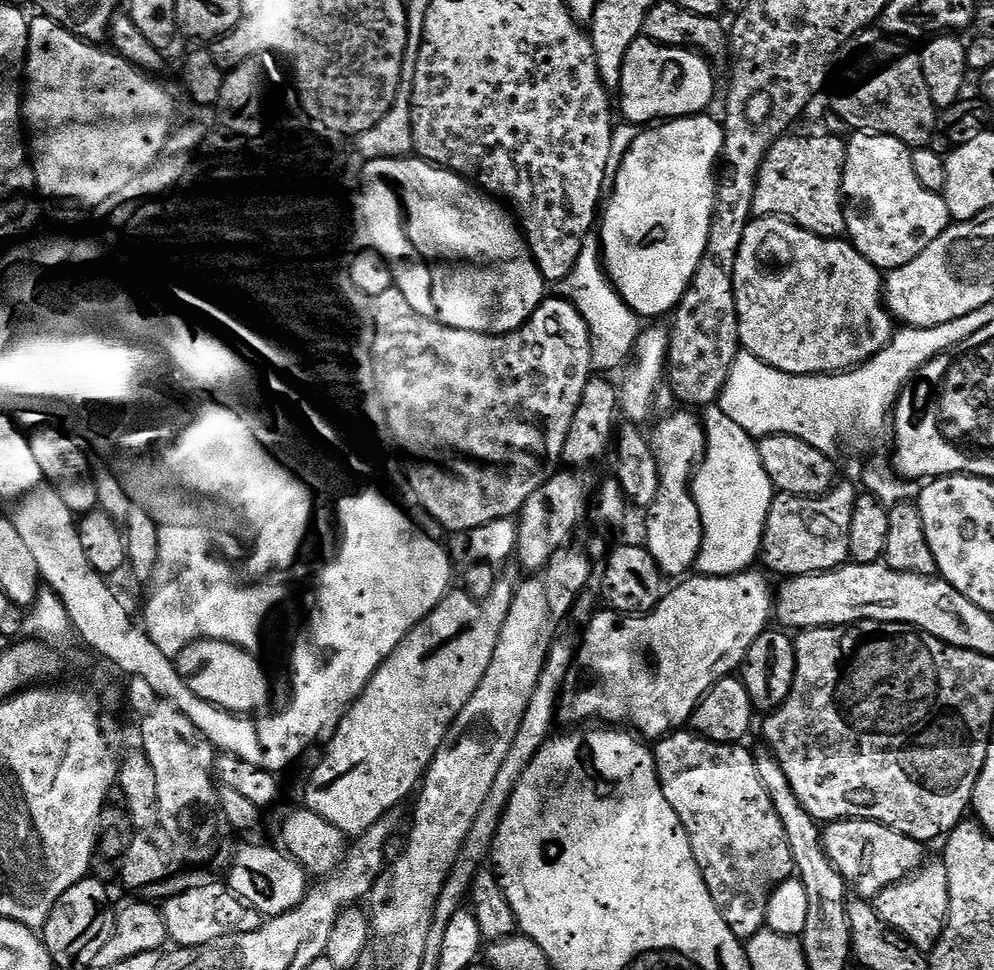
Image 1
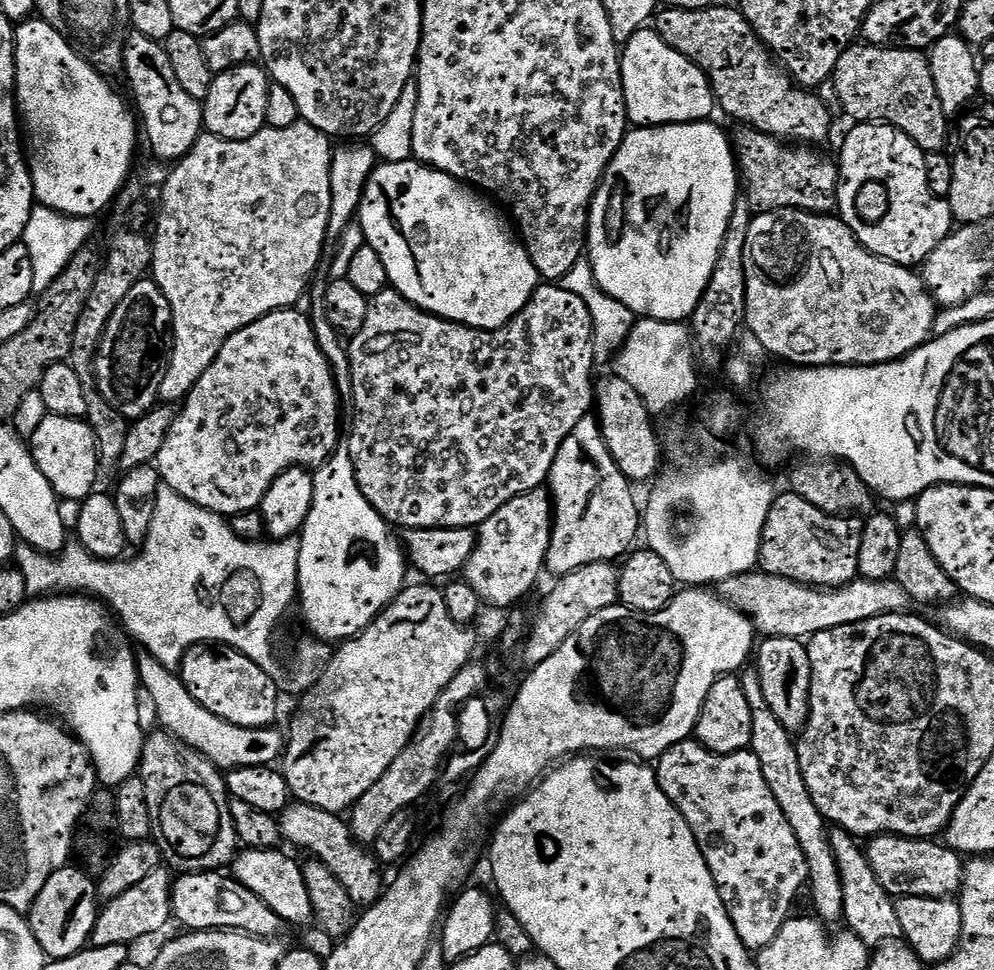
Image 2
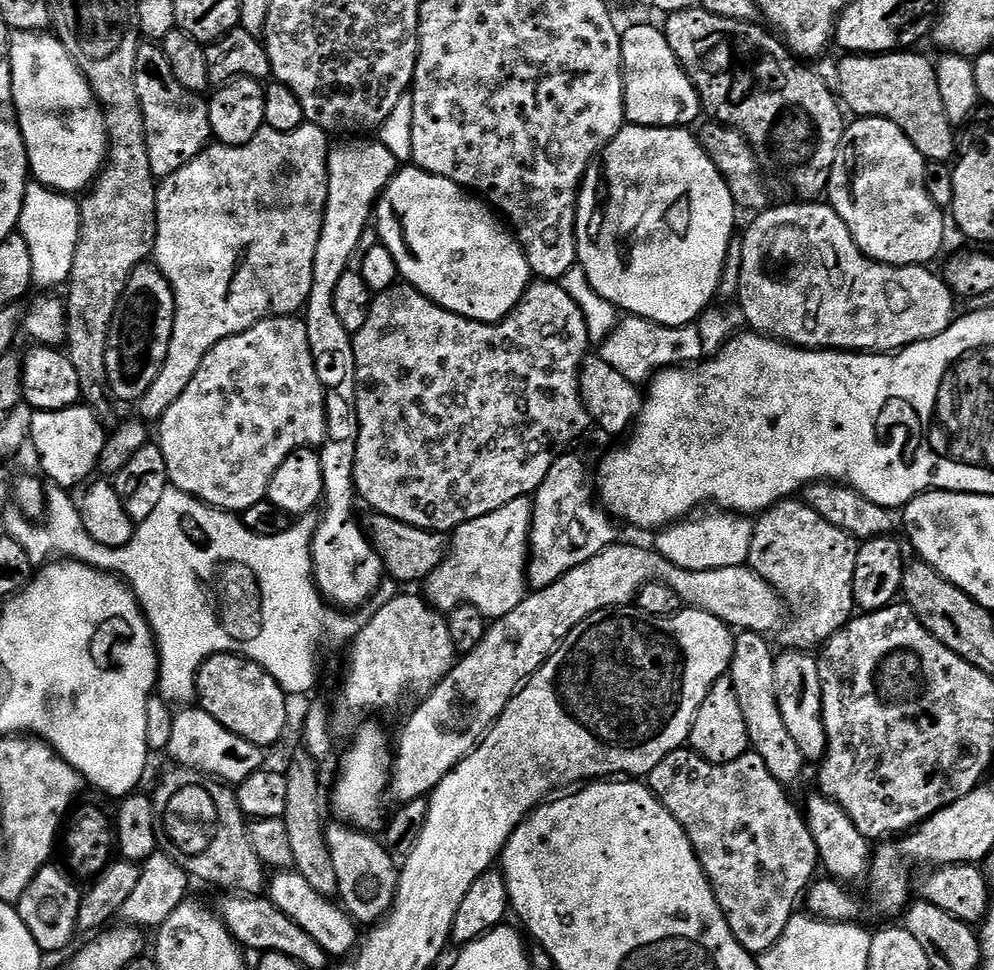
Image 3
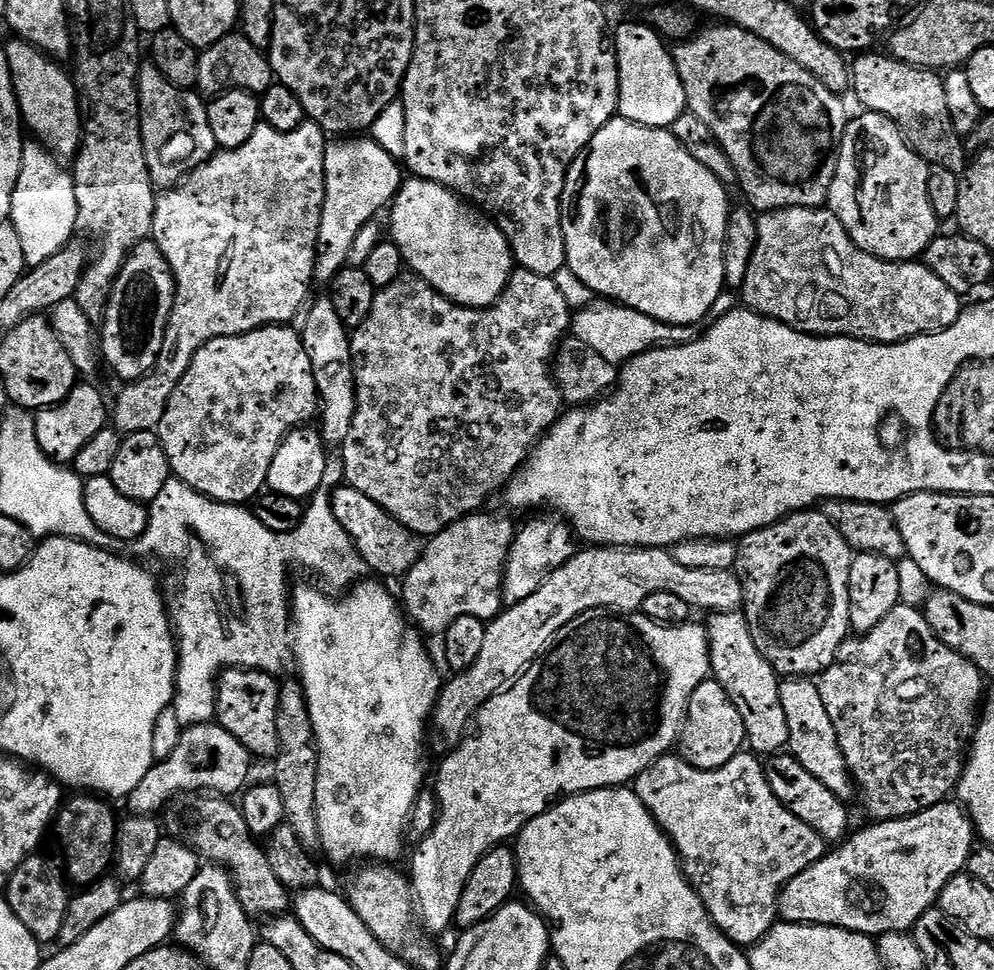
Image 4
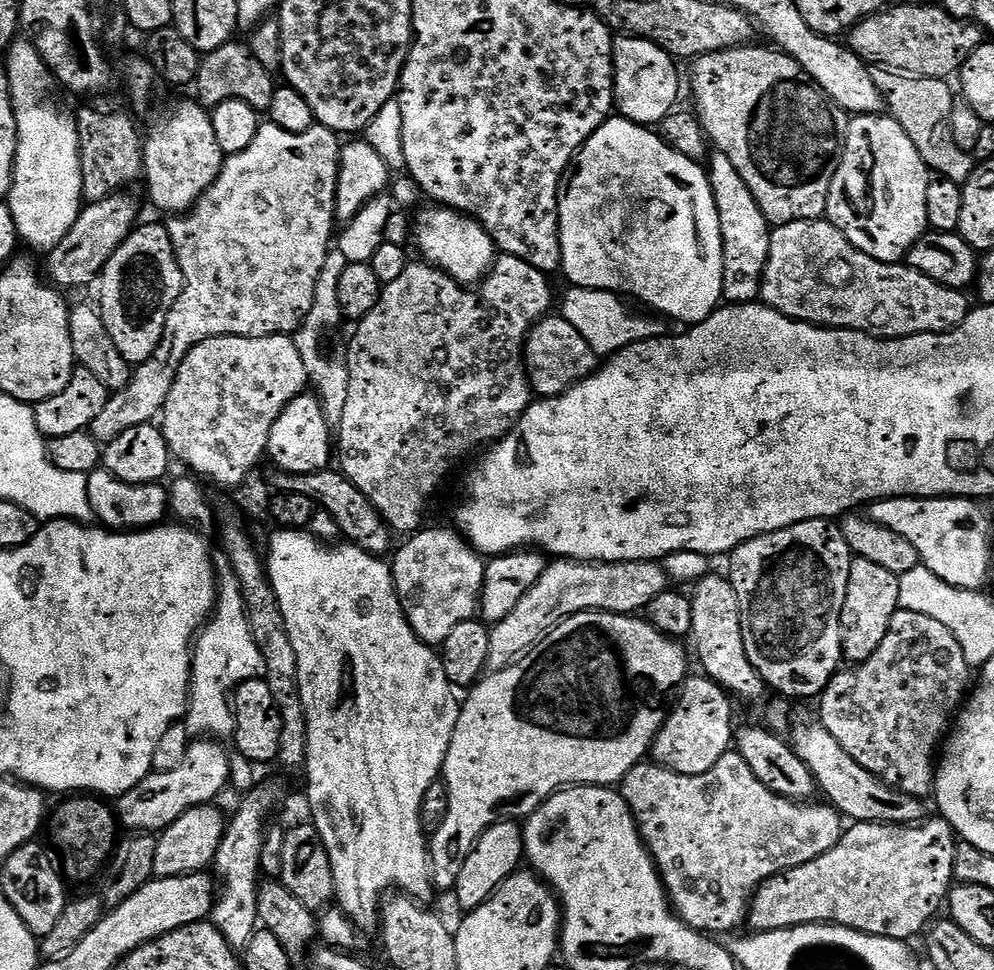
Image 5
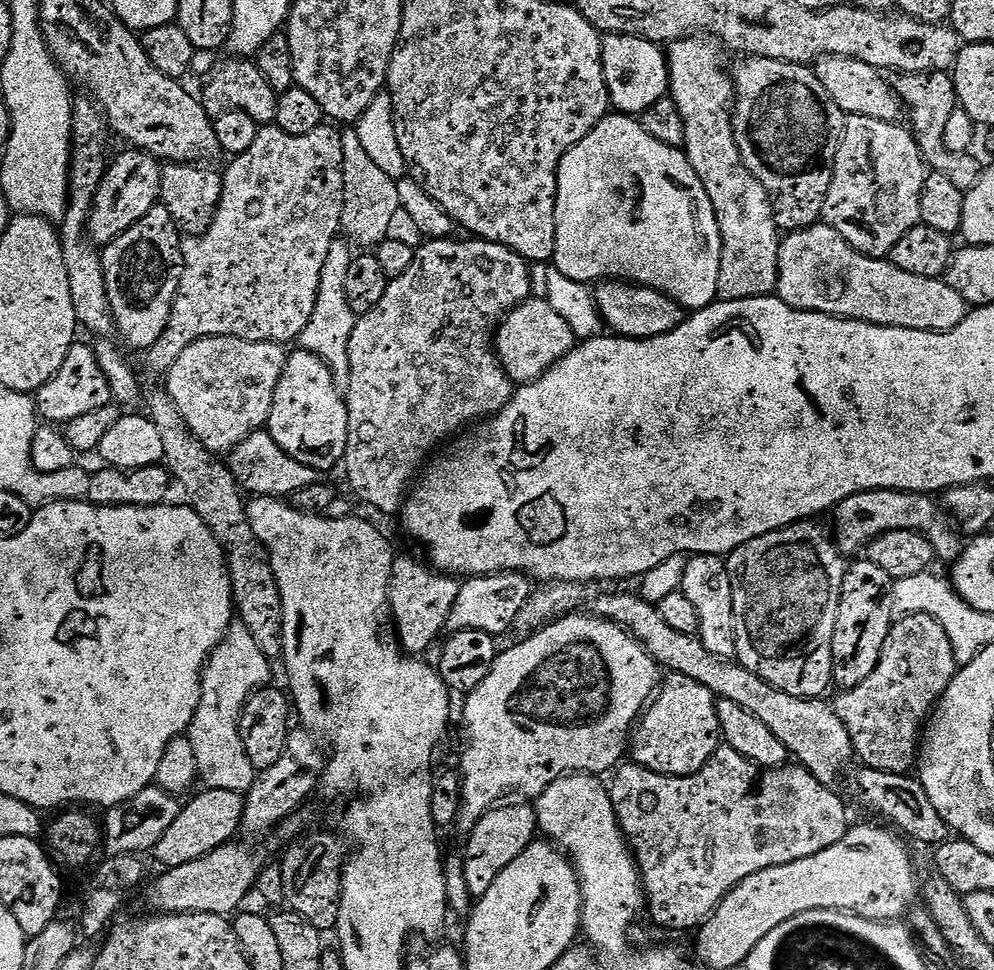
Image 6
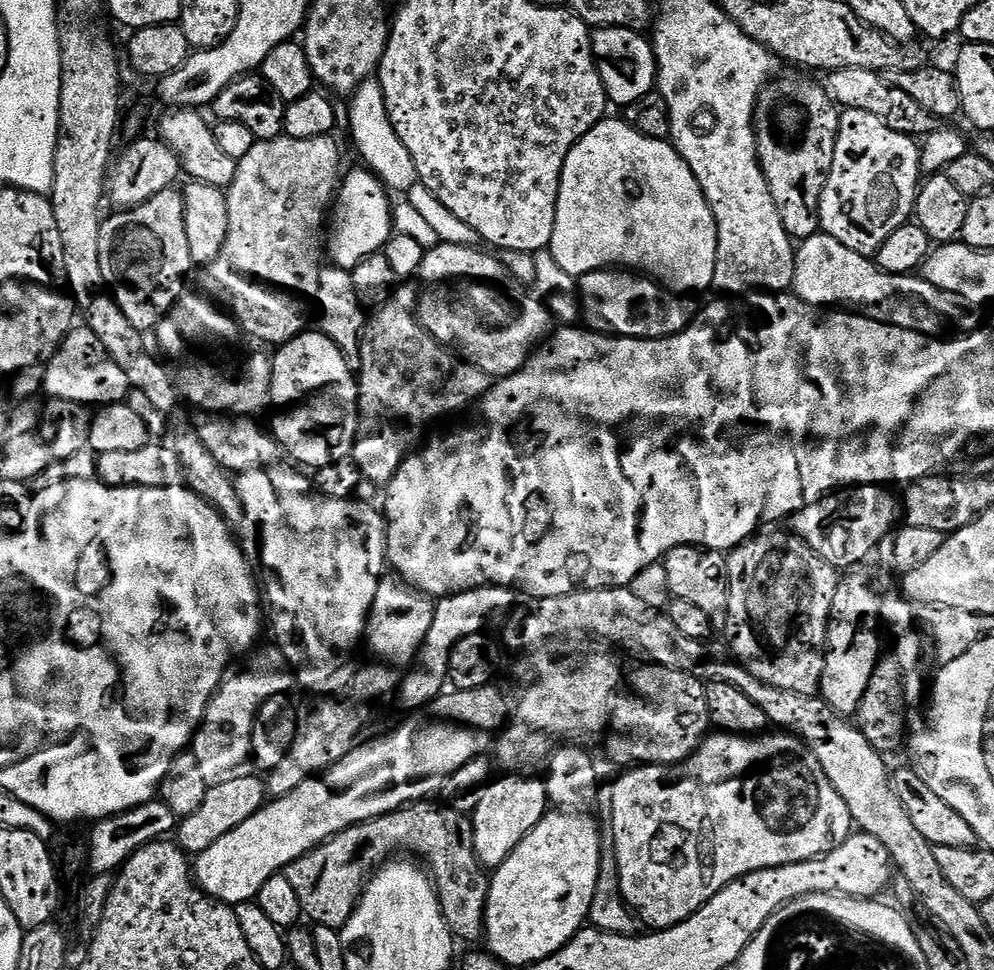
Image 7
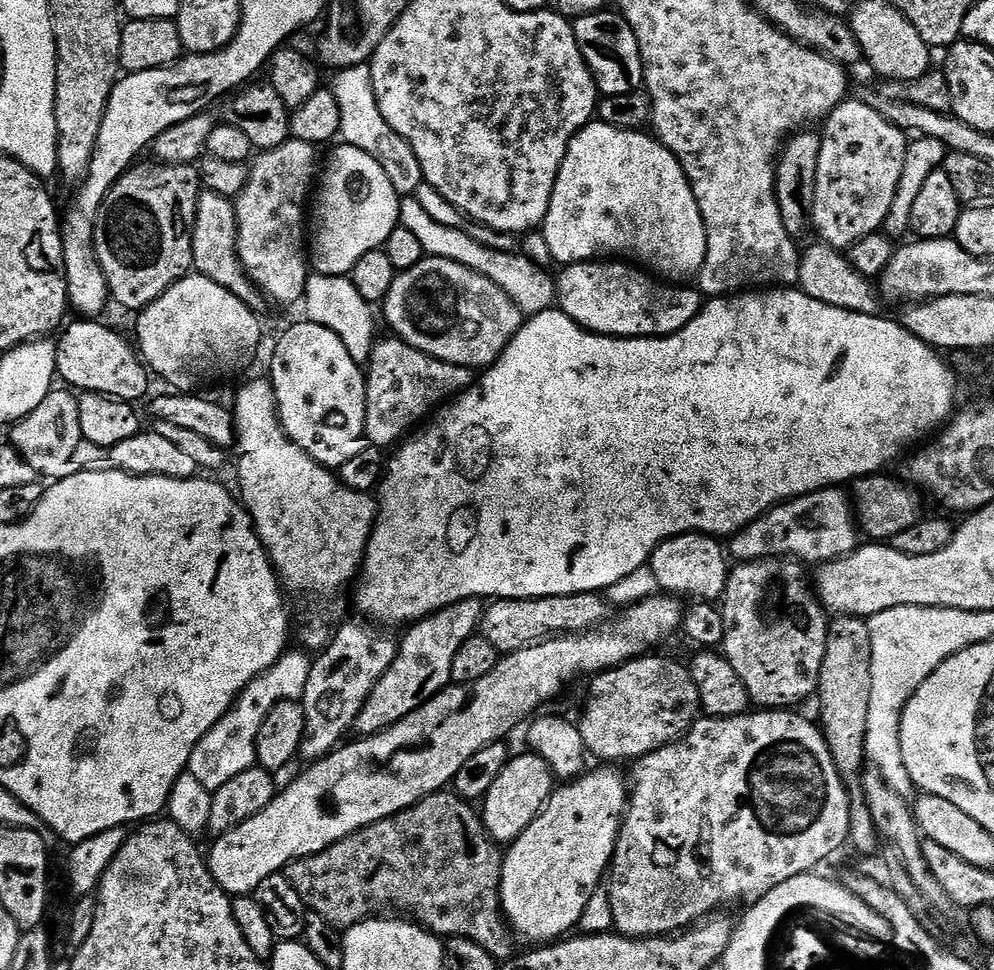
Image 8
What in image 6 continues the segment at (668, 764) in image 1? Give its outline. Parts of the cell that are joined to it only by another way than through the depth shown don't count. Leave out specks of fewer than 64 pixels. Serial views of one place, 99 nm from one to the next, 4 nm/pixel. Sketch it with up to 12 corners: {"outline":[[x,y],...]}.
{"outline":[[727,746],[610,780],[658,927],[848,833],[799,766]]}

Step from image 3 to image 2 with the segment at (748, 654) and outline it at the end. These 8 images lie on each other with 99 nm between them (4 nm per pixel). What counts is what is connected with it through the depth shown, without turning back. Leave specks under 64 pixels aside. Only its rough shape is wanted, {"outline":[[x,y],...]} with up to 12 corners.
{"outline":[[743,673],[752,747],[806,854],[807,887],[825,925],[844,919],[829,825],[806,790],[793,733]]}

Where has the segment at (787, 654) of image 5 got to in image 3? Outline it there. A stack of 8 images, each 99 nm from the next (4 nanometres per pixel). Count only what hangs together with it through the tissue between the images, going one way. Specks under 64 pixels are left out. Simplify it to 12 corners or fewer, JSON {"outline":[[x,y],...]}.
{"outline":[[803,502],[752,525],[747,567],[780,595],[785,649],[853,619],[855,536]]}

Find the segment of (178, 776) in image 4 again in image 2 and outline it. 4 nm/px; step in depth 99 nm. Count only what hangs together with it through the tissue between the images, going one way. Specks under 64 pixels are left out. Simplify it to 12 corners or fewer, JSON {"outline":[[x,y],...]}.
{"outline":[[138,660],[159,727],[221,770],[272,766],[276,730],[219,720],[173,669]]}

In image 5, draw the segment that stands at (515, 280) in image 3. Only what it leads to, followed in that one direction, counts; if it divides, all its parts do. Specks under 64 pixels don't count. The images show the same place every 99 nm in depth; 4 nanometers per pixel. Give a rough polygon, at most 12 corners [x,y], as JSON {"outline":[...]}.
{"outline":[[443,206],[414,216],[427,263],[465,286],[498,249],[472,217]]}

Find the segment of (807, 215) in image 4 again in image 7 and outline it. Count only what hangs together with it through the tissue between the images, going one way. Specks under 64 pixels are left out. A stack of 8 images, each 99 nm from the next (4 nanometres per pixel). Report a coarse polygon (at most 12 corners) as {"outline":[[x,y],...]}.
{"outline":[[817,234],[795,249],[798,299],[940,338],[973,309],[920,274]]}

